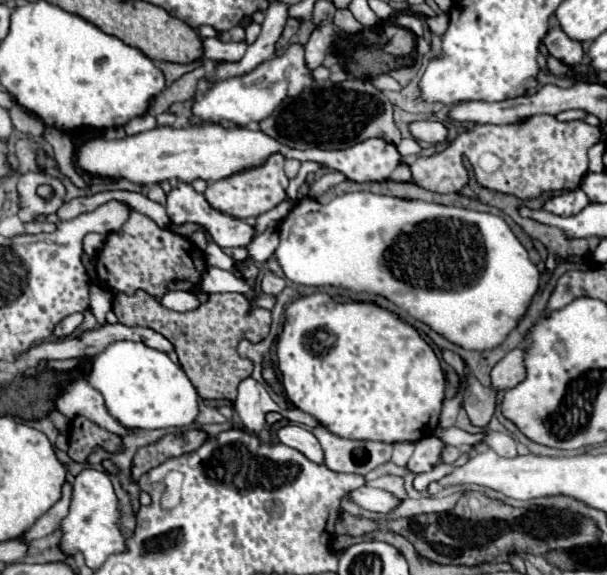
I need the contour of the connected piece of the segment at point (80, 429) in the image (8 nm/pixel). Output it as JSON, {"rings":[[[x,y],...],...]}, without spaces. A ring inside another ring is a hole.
{"rings":[[[85,416],[73,418],[73,424],[69,428],[69,450],[67,450],[71,460],[87,464],[87,458],[95,450],[95,446],[107,450],[109,454],[117,454],[123,450],[123,440],[121,436],[99,428]]]}

